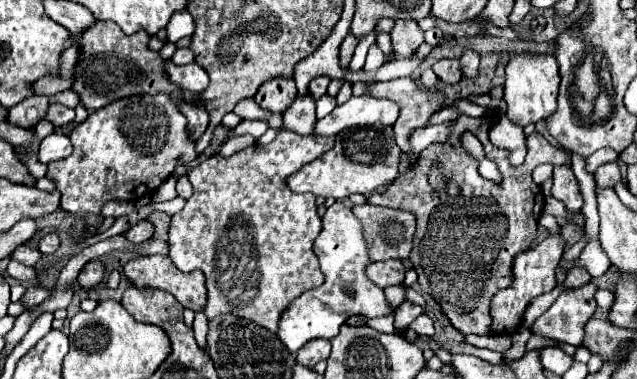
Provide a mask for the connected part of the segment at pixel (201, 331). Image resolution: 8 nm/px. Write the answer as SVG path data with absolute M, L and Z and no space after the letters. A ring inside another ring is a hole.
M203 312L195 314L195 322L193 322L193 332L195 332L195 340L199 344L201 350L205 350L205 336L207 336L207 316Z

